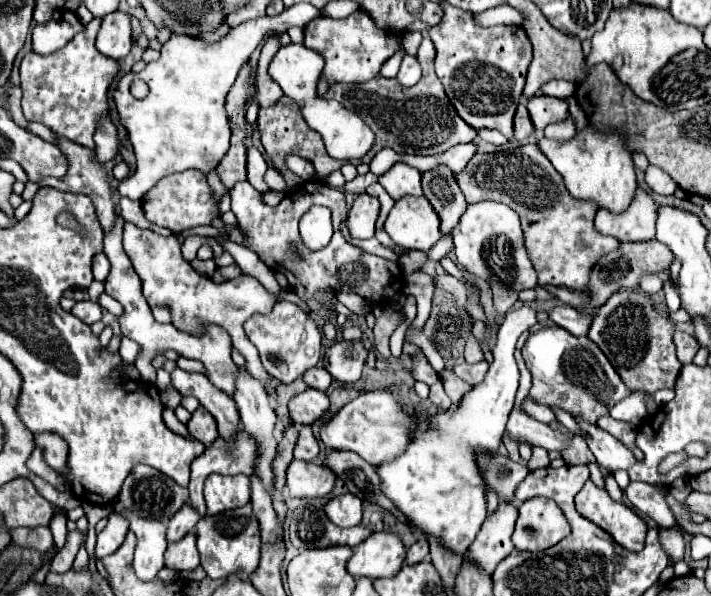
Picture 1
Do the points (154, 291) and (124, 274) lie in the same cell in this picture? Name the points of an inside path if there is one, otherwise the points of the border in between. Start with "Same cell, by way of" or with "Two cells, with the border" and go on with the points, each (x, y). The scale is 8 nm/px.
Two cells, with the border (125, 222), (123, 227), (124, 252), (132, 261), (134, 270), (140, 277), (143, 286), (143, 297), (146, 297), (148, 304), (152, 307)

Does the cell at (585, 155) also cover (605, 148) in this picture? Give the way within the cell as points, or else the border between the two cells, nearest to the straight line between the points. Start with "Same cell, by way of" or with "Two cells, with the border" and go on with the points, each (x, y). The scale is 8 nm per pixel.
Same cell, by way of (590, 162)

